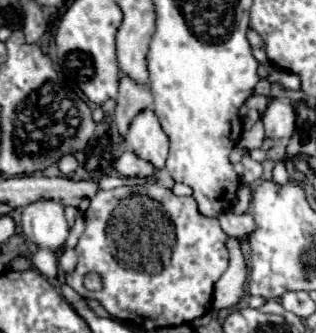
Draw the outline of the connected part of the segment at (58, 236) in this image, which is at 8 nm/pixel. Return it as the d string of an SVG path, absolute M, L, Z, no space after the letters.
M49 199L25 205L23 233L39 247L47 247L57 253L69 235L63 205Z

